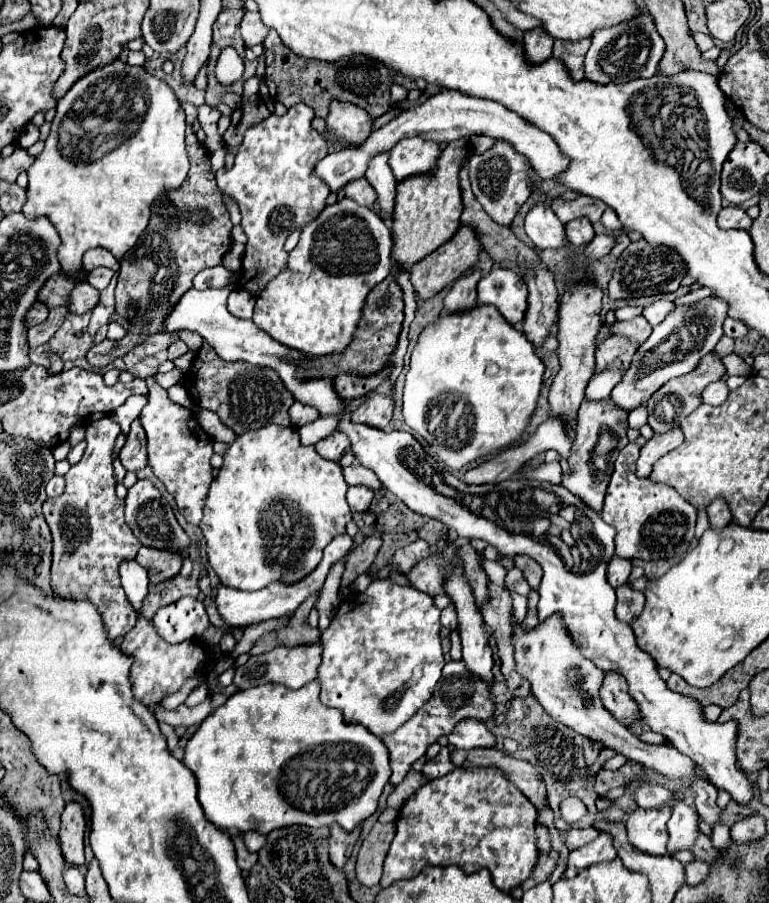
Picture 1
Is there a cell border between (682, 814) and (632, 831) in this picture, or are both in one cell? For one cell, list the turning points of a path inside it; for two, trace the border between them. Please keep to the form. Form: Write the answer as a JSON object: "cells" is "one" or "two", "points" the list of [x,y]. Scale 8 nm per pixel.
{"cells":"two","points":[[667,854],[667,843],[669,840],[667,823],[671,818],[671,813],[674,809],[674,806],[676,805],[676,802],[682,801]]}

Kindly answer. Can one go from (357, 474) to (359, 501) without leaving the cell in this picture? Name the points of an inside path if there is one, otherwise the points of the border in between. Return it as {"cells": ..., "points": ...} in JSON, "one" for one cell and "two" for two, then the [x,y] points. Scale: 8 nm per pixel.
{"cells":"two","points":[[348,486],[363,484],[369,487],[369,489],[372,489],[376,494]]}

